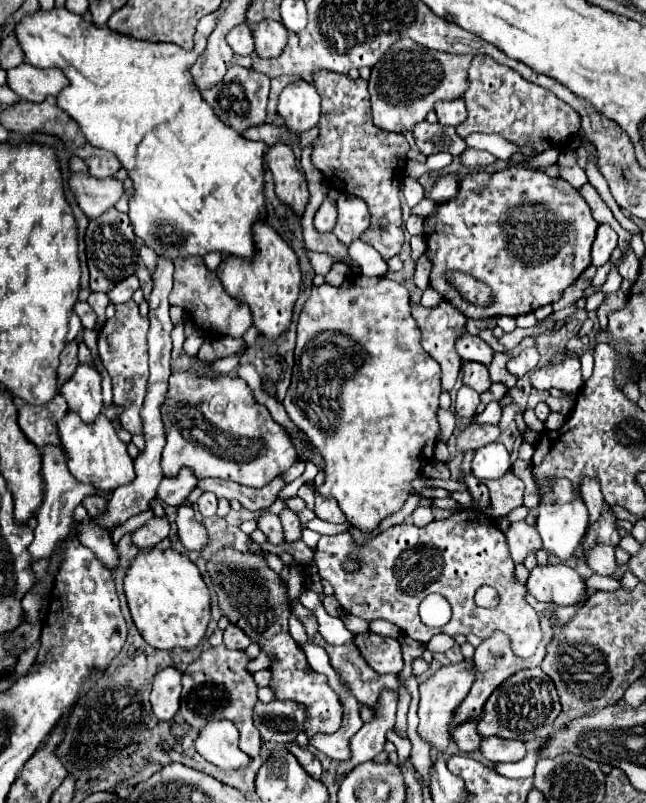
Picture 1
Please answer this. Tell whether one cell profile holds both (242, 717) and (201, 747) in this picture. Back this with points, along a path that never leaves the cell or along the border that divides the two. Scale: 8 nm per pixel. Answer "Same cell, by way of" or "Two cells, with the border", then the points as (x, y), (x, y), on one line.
Two cells, with the border (194, 736), (198, 735), (201, 729), (204, 729), (205, 725), (208, 725), (208, 722), (212, 720), (230, 720), (239, 730), (241, 749), (251, 759)

